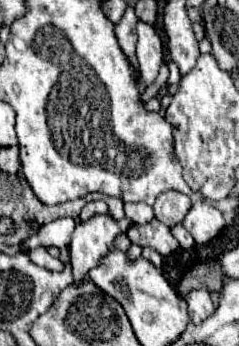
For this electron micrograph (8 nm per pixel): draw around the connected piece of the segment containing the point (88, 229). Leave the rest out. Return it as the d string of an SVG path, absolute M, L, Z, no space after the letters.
M109 214L93 216L87 222L81 222L71 240L71 266L75 282L81 282L87 272L99 264L99 258L105 256L115 242L115 236L127 232L131 220L113 220Z

